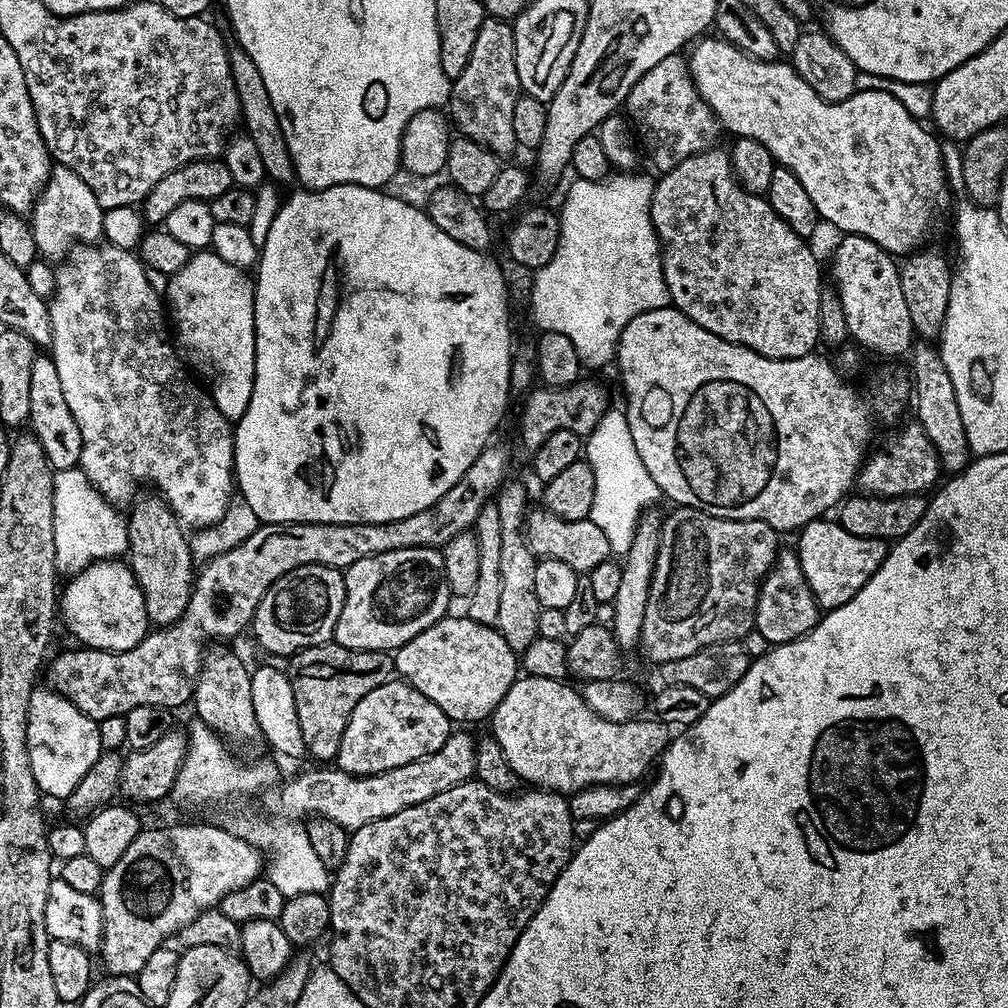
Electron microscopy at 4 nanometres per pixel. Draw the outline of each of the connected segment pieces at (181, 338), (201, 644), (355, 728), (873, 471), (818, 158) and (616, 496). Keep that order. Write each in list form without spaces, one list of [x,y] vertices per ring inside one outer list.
[[[211,250],[193,251],[186,266],[168,277],[166,312],[174,325],[174,343],[187,367],[206,385],[214,406],[233,422],[246,414],[254,390],[255,301],[253,277],[243,268],[230,266]]]
[[[489,446],[484,449],[482,454],[478,454],[478,458],[470,466],[470,470],[466,470],[466,474],[462,474],[462,478],[458,478],[458,482],[454,482],[454,486],[450,486],[450,490],[446,490],[446,494],[442,494],[442,498],[438,498],[438,502],[434,502],[426,510],[418,510],[418,514],[410,514],[410,518],[402,518],[394,522],[382,522],[381,524],[260,524],[254,534],[250,534],[250,538],[246,538],[238,546],[234,546],[230,550],[226,550],[222,554],[218,554],[212,560],[207,561],[203,565],[204,568],[199,569],[198,575],[195,577],[192,585],[192,593],[190,594],[190,602],[186,606],[186,610],[182,614],[180,620],[176,620],[173,624],[157,627],[155,630],[149,631],[142,642],[138,642],[130,650],[122,650],[121,652],[107,652],[101,648],[86,648],[76,646],[73,652],[60,652],[56,657],[51,657],[50,663],[46,668],[46,676],[48,672],[47,683],[50,685],[53,692],[60,696],[64,696],[74,706],[78,706],[78,710],[82,710],[82,714],[86,714],[90,719],[99,722],[102,718],[114,718],[115,716],[124,716],[130,710],[135,710],[137,706],[162,706],[179,710],[185,703],[191,701],[194,690],[196,689],[196,679],[200,673],[200,663],[204,661],[204,653],[213,642],[232,642],[240,631],[247,629],[251,625],[254,614],[258,610],[258,602],[262,602],[262,598],[266,594],[266,590],[270,590],[270,586],[278,578],[282,578],[282,574],[290,574],[290,570],[298,570],[298,566],[330,566],[331,568],[339,568],[347,570],[350,566],[354,566],[354,562],[358,562],[358,558],[366,558],[374,554],[386,554],[386,550],[406,550],[407,548],[438,548],[443,549],[446,542],[450,542],[452,538],[458,534],[469,531],[475,525],[476,519],[480,511],[485,508],[489,502],[495,497],[500,490],[500,485],[505,483],[506,475],[504,476],[504,452],[495,446]]]
[[[393,678],[378,686],[378,690],[370,690],[370,694],[354,706],[354,714],[350,714],[350,722],[346,722],[346,734],[342,734],[334,764],[339,771],[349,772],[352,776],[373,776],[406,766],[406,762],[414,762],[426,754],[434,754],[453,731],[453,721],[438,710],[426,694],[418,694],[414,686]]]
[[[909,422],[905,428],[890,433],[878,448],[879,444],[860,467],[858,488],[861,493],[874,496],[918,496],[937,487],[942,476],[940,459],[920,424]]]
[[[708,34],[697,39],[691,52],[690,71],[692,81],[696,83],[696,88],[702,94],[705,102],[714,110],[714,114],[720,120],[721,125],[727,131],[729,128],[734,134],[733,137],[745,136],[762,142],[762,146],[766,146],[766,150],[770,150],[770,154],[776,159],[777,165],[790,170],[794,174],[794,178],[798,178],[798,182],[802,182],[806,194],[810,194],[810,202],[814,202],[817,217],[823,223],[825,220],[826,223],[833,224],[840,231],[840,234],[870,238],[870,242],[874,242],[883,252],[896,258],[907,257],[909,254],[925,247],[926,241],[924,239],[931,234],[932,227],[940,220],[940,215],[947,208],[949,211],[950,180],[944,177],[944,156],[940,153],[939,144],[941,141],[931,131],[928,133],[923,128],[924,124],[919,119],[912,117],[894,94],[883,92],[881,89],[868,89],[865,92],[857,91],[850,98],[831,104],[828,100],[823,100],[818,94],[814,94],[812,87],[799,76],[791,63],[785,62],[783,59],[759,60],[758,58],[750,58],[745,52],[738,50],[733,44],[726,42],[716,34]]]
[[[610,408],[604,412],[597,426],[584,442],[584,458],[594,470],[594,499],[589,521],[602,530],[615,555],[624,556],[633,542],[634,530],[645,510],[651,509],[658,498],[660,487],[650,477],[631,437],[627,413]]]

